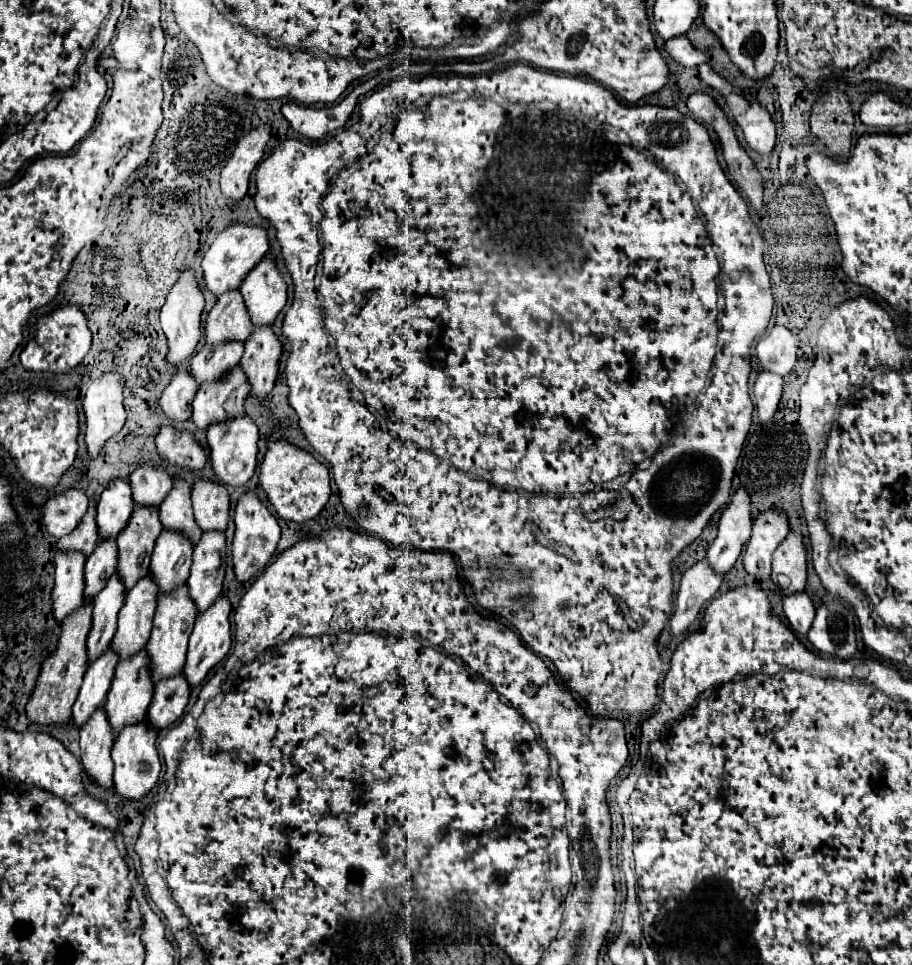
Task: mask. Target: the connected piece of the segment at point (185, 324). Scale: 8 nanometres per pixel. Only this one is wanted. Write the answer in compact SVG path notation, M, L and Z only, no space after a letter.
M184 271L178 279L178 283L170 289L166 303L160 311L160 321L162 321L162 331L168 339L168 355L166 355L166 363L170 365L172 371L176 371L180 367L180 363L188 357L194 355L196 345L202 337L202 327L200 327L200 315L204 309L204 295L194 279L192 271Z

